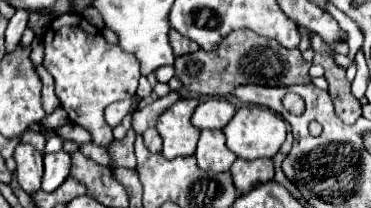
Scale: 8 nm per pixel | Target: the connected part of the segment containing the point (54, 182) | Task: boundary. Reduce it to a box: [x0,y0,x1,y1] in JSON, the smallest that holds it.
[42,152,70,192]

